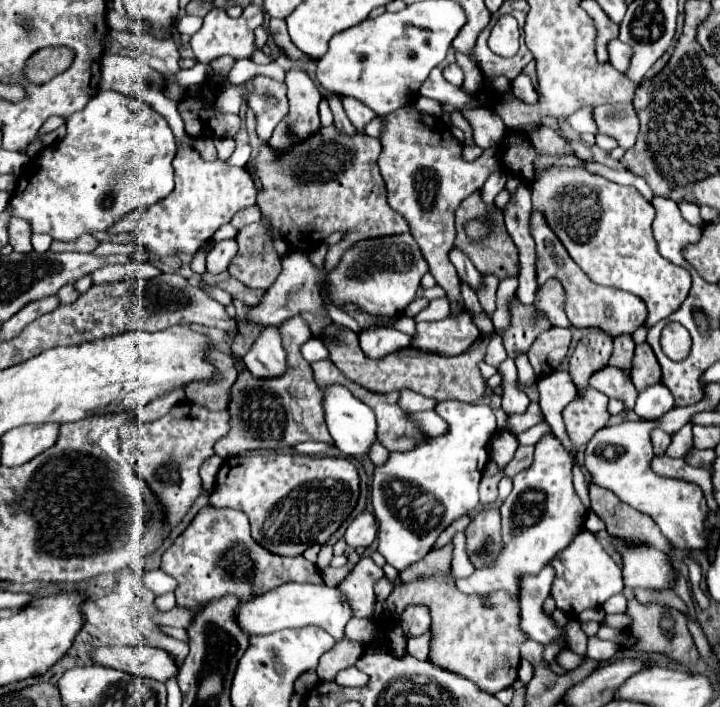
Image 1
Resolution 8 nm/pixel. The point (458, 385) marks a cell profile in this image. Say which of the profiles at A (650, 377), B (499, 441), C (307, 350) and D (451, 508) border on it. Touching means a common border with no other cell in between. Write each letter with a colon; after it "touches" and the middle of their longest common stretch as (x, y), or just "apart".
A: apart
B: apart
C: touches (325, 346)
D: touches (460, 400)

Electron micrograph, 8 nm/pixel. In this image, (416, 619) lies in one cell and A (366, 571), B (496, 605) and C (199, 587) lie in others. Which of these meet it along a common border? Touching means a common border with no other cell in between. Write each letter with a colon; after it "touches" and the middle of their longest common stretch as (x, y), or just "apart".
A: apart
B: touches (403, 611)
C: apart

